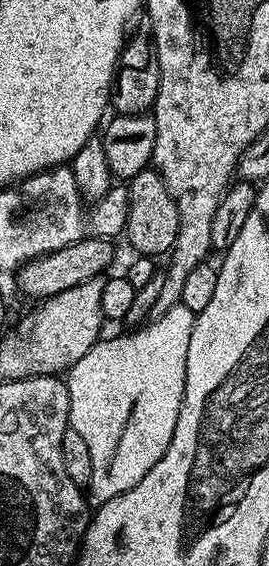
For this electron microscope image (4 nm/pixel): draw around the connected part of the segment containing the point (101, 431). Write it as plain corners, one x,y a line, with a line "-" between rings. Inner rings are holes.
179,303
168,311
164,311
164,315
153,318
149,323
143,324
134,332
131,332
134,333
131,337
114,337
111,341
106,341
107,339
98,340
90,348
88,355
84,355
84,359
77,361
68,371
65,382
68,387
68,399
70,400
70,428
76,431
76,435
84,438
84,443
88,446
88,455
92,459
92,479
88,486
88,501
91,506
97,507
108,503
108,499
116,499
116,495
136,487
140,483
140,479
144,479
144,475
148,475
148,471
152,471
152,467
156,467
156,463
160,463
164,451
168,451
168,443
172,443
172,431
176,431
176,419
180,415
180,407
182,406
184,383
186,382
188,339
192,339
195,316
195,313
188,311
188,307

